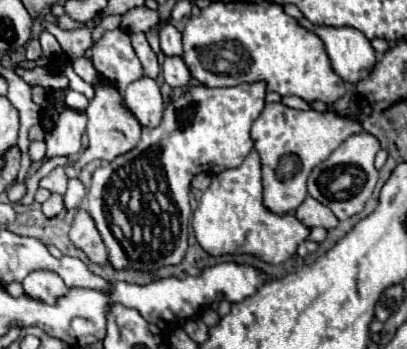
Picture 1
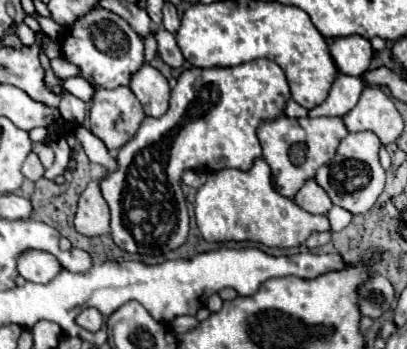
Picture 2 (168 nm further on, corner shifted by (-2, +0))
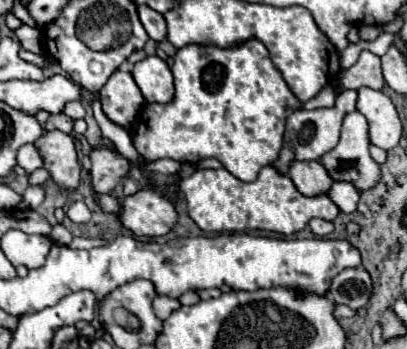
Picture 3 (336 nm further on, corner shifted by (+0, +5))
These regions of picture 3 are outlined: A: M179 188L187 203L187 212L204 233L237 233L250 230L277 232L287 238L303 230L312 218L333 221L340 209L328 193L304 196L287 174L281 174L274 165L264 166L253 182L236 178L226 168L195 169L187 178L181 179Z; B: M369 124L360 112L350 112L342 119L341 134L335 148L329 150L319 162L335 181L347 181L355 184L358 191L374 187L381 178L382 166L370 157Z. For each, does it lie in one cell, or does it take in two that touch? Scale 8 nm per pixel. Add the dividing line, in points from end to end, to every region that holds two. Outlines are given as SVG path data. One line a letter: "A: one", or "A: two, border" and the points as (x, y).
A: one
B: one

